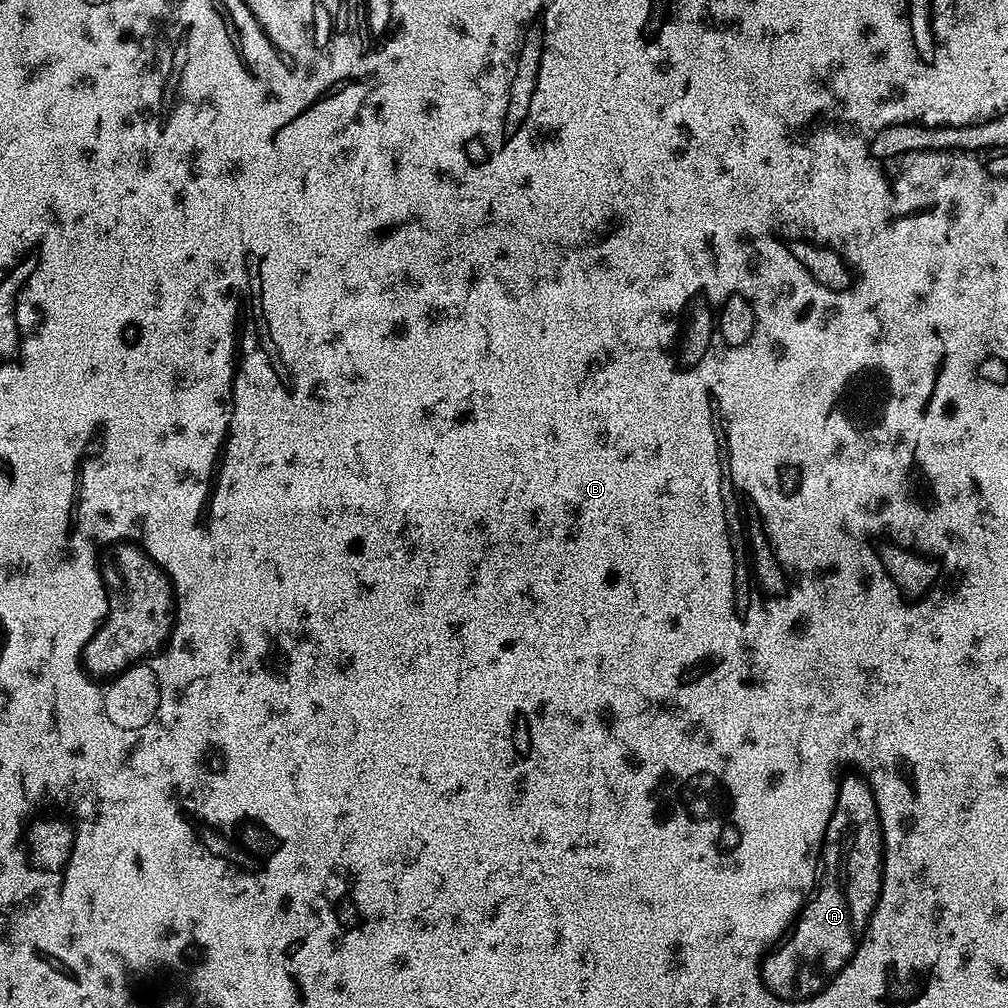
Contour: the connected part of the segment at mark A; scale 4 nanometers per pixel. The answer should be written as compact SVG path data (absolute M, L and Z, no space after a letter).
M841 775L836 786L836 805L832 811L831 818L828 819L828 829L824 831L822 871L819 873L818 883L815 885L814 891L809 895L808 899L805 900L804 907L800 909L794 923L791 925L790 931L779 941L778 946L773 947L771 951L763 957L760 965L760 978L763 980L764 985L782 1000L807 1000L815 996L816 993L821 992L821 990L828 985L828 981L844 969L849 960L851 960L852 955L856 952L856 949L859 948L860 937L863 936L864 931L868 929L868 919L871 918L872 911L876 909L876 903L880 901L880 885L882 883L882 873L884 870L884 829L880 827L880 815L878 814L876 799L872 793L872 787L868 785L863 775L852 775L856 776Z

